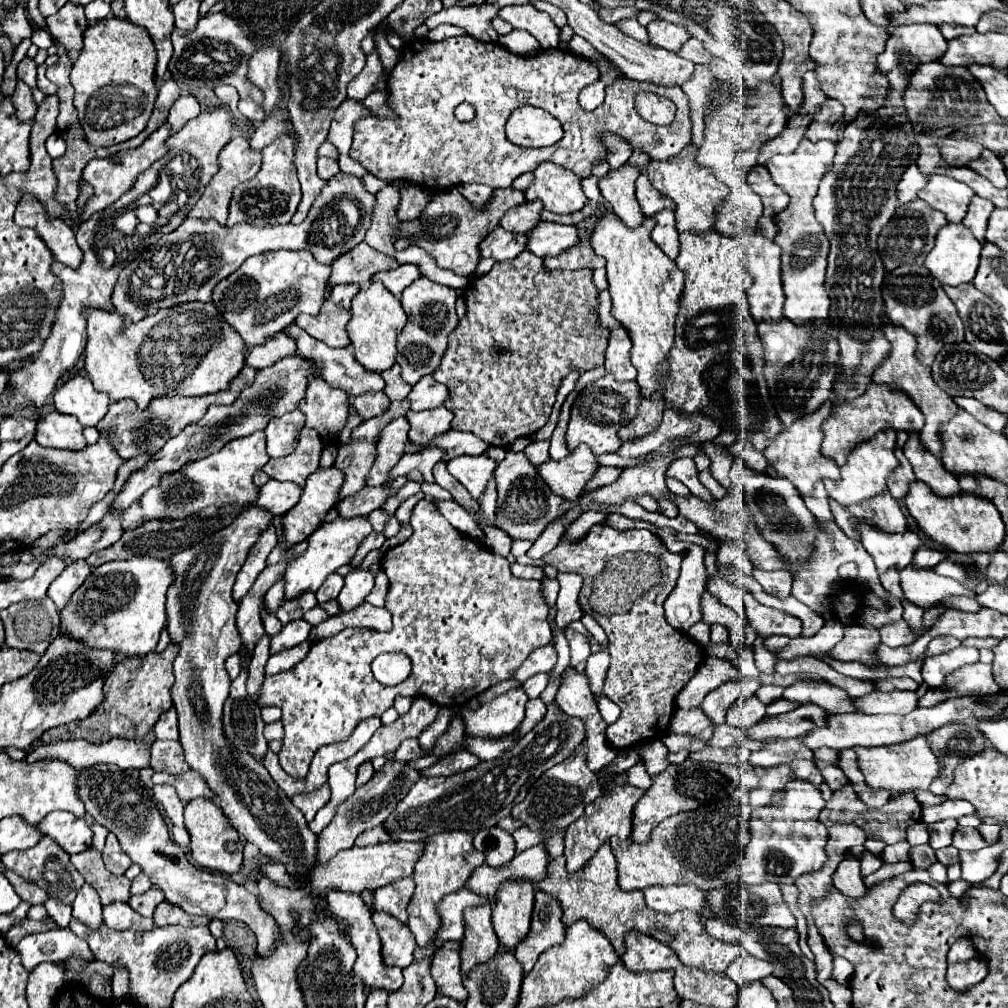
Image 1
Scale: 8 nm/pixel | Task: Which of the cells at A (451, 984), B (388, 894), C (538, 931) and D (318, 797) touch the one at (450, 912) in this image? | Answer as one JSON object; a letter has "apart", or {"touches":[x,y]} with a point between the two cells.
{"A":{"touches":[443,943]},"B":"apart","C":"apart","D":"apart"}

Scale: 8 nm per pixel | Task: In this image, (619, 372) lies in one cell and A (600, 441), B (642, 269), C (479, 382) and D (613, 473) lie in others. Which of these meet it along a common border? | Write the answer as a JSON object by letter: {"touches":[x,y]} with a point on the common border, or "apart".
{"A":{"touches":[618,379]},"B":{"touches":[630,352]},"C":{"touches":[606,347]},"D":"apart"}

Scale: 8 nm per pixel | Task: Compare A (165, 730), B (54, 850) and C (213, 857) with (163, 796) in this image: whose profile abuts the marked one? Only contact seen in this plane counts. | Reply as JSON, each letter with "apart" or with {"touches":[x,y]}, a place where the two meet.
{"A":"apart","B":"apart","C":{"touches":[182,814]}}

